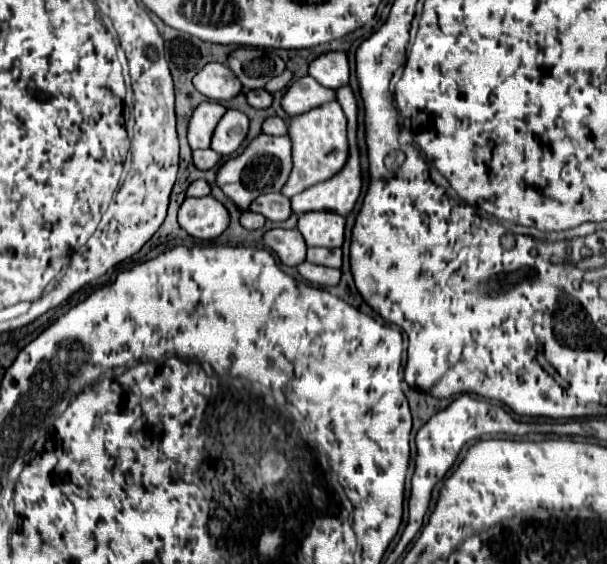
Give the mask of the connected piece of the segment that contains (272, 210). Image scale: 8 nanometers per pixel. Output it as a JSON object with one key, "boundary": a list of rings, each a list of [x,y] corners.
{"boundary":[[[264,194],[252,202],[250,210],[266,216],[272,222],[286,222],[292,214],[290,198],[286,198],[284,194]]]}

